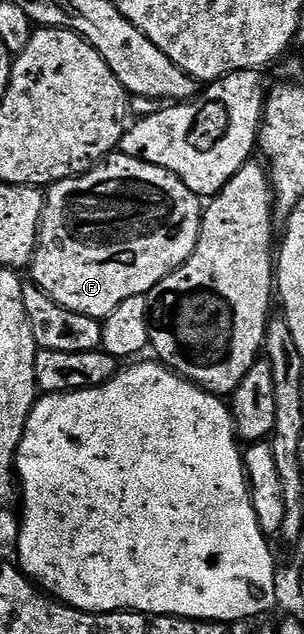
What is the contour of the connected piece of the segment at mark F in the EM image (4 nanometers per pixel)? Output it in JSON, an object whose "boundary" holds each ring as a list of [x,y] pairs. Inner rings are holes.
{"boundary":[[[114,152],[76,178],[48,187],[31,263],[32,285],[71,312],[104,320],[123,300],[148,295],[193,255],[202,213],[202,199],[193,194],[179,176],[167,172],[167,168]]]}

